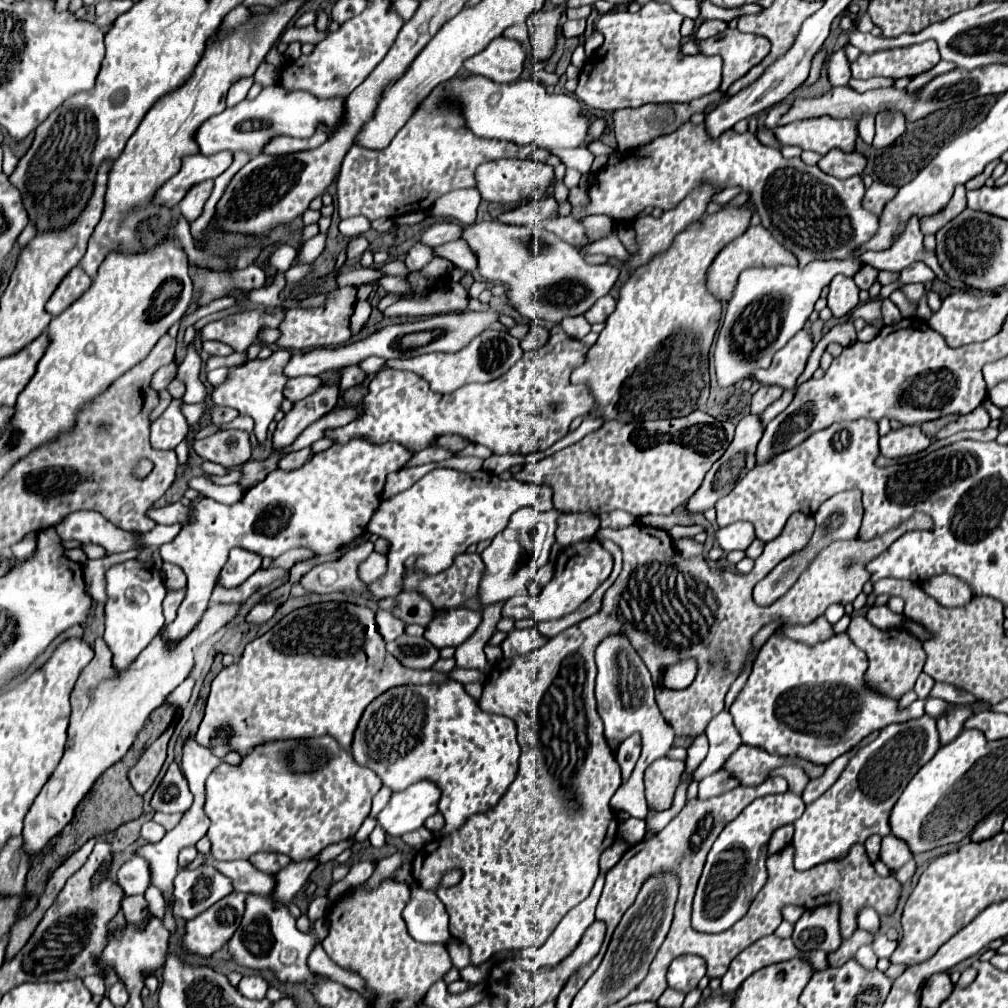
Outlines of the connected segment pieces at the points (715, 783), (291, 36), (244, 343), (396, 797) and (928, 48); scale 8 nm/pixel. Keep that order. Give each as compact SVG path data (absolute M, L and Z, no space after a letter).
M719 770L707 778L703 778L699 782L699 798L705 800L705 798L713 798L713 796L719 796L727 790L733 790L739 786L739 780L737 776L733 776L731 772L727 770Z
M307 26L307 28L287 28L281 36L281 42L291 44L291 42L309 42L309 44L317 44L325 38L325 32L317 32L315 26Z
M249 310L241 314L233 314L221 318L217 322L209 322L201 330L201 342L217 340L229 344L235 352L245 352L253 342L261 328L277 328L284 318L284 311L269 314L263 310Z
M423 780L401 792L395 792L389 804L377 814L377 824L389 836L403 836L423 826L423 822L437 812L441 792L437 786Z
M927 40L921 44L881 50L875 54L861 54L855 62L851 62L853 78L915 78L927 70L931 70L939 62L939 50L935 40Z

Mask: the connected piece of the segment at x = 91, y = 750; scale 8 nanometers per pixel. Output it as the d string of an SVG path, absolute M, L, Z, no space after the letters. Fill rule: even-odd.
M275 580L273 584L261 588L239 606L211 604L203 614L203 618L199 620L197 628L189 632L189 636L181 638L179 642L167 642L161 634L155 636L155 640L133 660L133 664L129 664L127 670L117 670L113 666L111 652L103 638L95 640L93 644L95 656L81 670L71 690L71 724L67 732L69 738L65 744L65 754L25 816L23 840L31 856L35 856L51 838L55 838L71 822L77 804L91 790L93 782L109 766L113 766L117 760L121 760L127 754L139 730L143 728L147 716L155 708L159 708L165 702L165 698L189 676L193 668L195 648L209 636L219 632L221 628L237 624L239 618L245 618L253 606L263 602L263 598L269 592L283 586L285 582L287 580Z

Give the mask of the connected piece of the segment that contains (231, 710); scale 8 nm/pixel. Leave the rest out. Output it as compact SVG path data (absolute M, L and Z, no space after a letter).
M351 602L313 604L287 614L267 634L247 644L239 662L223 668L215 676L195 742L223 758L229 750L245 756L257 748L257 744L267 744L269 740L301 740L329 734L341 748L349 750L363 710L377 696L403 684L439 684L445 680L447 676L441 672L409 670L397 664L385 650L373 610Z

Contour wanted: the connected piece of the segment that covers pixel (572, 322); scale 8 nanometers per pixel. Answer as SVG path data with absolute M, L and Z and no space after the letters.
M575 316L575 318L565 318L561 322L561 326L565 328L565 332L573 338L583 338L591 332L591 324L583 320L583 316Z

